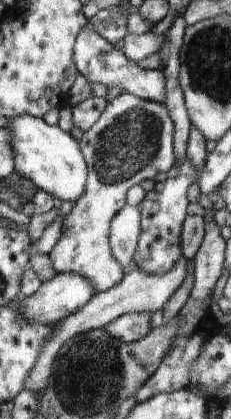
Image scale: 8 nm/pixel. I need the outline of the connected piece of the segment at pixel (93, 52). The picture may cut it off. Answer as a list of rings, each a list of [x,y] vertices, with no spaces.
[[[86,22],[82,27],[82,33],[75,40],[74,56],[75,66],[79,67],[82,79],[87,80],[90,85],[101,83],[107,88],[119,87],[122,92],[156,103],[164,103],[166,99],[163,71],[142,69],[137,62],[130,61],[119,46],[108,43],[98,35],[92,23]]]

